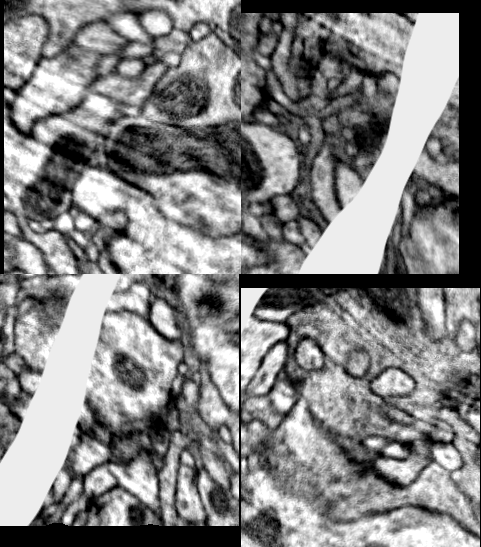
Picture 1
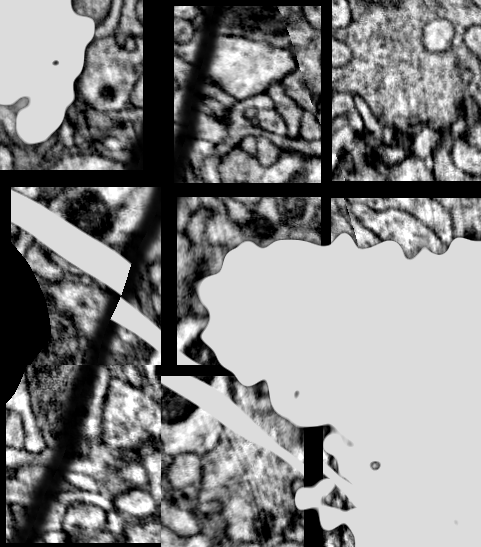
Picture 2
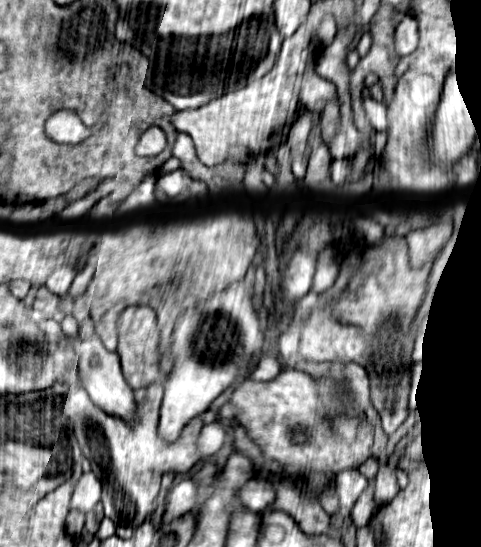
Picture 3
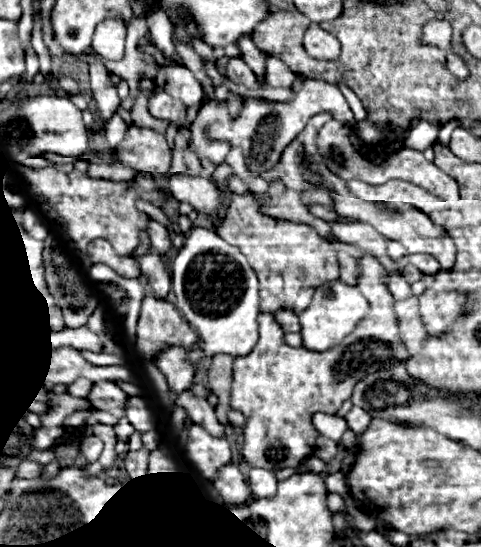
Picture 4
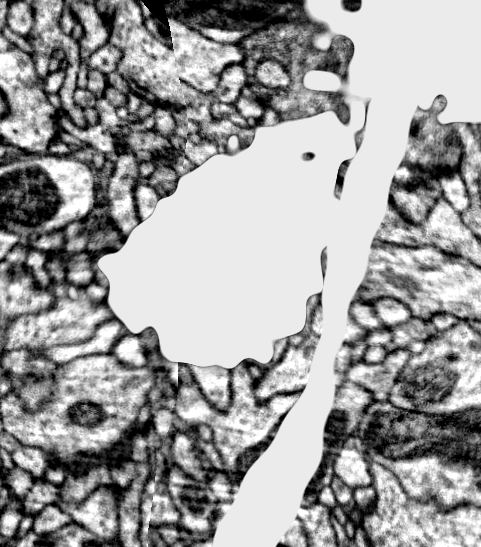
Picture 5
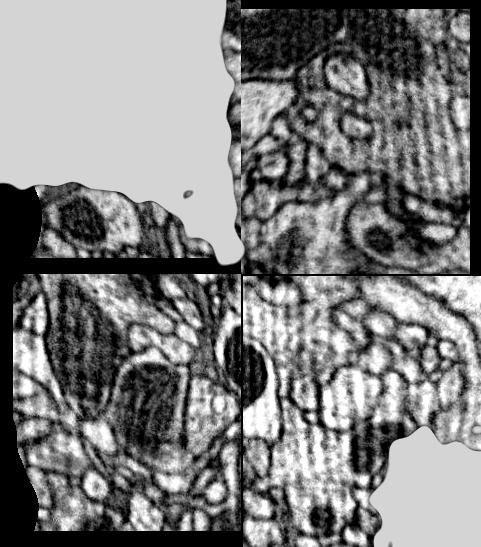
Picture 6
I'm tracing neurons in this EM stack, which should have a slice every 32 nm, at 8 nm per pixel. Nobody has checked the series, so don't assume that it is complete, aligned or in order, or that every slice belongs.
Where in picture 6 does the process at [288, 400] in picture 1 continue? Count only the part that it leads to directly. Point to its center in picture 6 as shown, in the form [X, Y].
[275, 166]

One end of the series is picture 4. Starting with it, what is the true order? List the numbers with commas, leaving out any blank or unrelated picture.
4, 2, 6, 3, 5, 1

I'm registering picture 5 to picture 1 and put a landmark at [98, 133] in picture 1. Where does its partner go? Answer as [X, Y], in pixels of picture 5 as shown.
[353, 417]

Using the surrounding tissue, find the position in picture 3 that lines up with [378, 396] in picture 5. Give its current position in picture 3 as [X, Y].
[65, 375]

